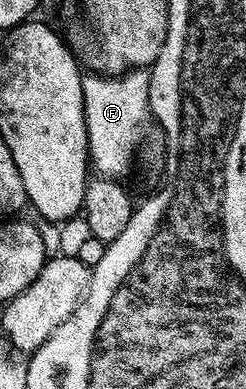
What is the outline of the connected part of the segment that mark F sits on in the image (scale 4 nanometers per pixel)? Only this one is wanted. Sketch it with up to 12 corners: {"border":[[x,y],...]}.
{"border":[[90,71],[89,164],[125,178],[152,117],[149,72]]}

